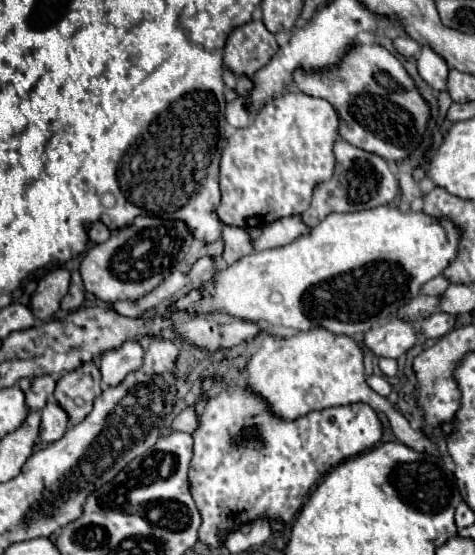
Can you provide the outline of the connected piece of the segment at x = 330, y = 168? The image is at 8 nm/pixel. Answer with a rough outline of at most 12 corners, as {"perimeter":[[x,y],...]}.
{"perimeter":[[288,92],[220,160],[228,226],[304,214],[334,174],[338,114]]}

